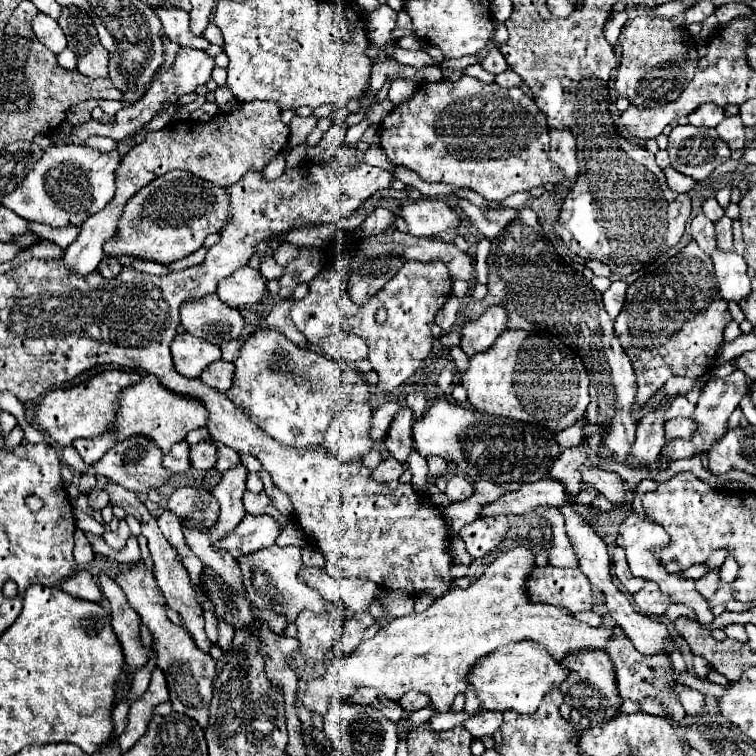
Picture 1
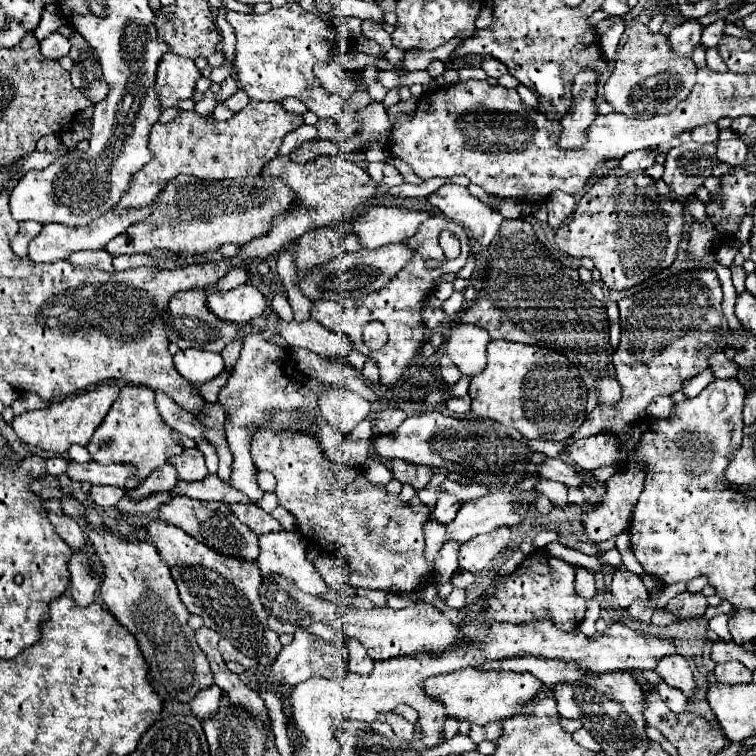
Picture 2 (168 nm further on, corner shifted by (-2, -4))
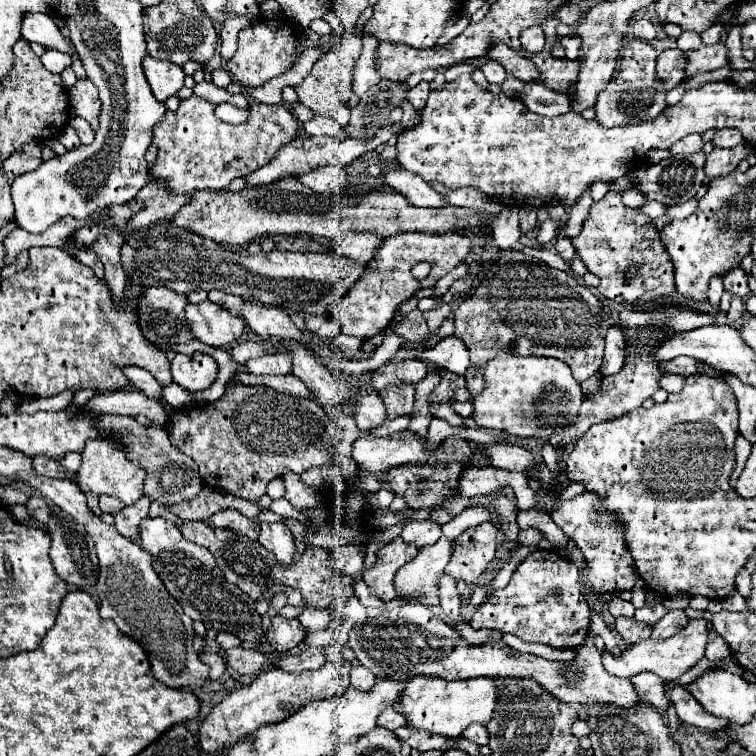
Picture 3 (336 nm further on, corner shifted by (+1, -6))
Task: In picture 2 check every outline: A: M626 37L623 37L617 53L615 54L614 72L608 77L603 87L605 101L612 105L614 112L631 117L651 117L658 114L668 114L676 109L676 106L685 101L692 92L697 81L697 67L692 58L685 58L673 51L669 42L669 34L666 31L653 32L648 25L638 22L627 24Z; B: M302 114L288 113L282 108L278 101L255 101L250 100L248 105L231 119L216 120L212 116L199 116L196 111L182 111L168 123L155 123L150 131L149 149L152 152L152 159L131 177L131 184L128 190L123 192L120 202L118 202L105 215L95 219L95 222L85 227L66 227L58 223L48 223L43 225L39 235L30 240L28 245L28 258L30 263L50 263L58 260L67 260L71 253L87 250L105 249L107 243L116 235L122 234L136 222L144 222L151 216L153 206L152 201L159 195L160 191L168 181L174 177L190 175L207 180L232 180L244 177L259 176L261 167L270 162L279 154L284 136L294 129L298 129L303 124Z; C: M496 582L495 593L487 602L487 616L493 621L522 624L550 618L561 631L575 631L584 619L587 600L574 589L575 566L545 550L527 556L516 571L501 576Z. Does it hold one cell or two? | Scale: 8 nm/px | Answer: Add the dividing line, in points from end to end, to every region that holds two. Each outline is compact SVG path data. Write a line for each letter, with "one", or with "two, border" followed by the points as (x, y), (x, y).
A: one
B: two, border (150, 206), (136, 207), (122, 215), (111, 211)
C: one

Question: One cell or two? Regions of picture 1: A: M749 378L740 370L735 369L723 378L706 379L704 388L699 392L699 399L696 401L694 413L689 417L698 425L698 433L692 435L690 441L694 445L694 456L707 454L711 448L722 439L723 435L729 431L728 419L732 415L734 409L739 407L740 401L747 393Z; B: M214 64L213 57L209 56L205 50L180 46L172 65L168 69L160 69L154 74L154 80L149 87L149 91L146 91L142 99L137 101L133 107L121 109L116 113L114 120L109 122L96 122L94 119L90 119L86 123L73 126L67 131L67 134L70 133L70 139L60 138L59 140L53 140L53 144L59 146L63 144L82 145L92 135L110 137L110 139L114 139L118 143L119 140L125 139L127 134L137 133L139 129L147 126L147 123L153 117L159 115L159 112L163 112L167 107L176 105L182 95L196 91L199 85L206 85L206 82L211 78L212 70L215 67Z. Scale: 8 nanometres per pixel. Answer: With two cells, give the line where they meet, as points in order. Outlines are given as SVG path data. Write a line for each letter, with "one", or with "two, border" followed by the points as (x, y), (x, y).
A: one
B: one

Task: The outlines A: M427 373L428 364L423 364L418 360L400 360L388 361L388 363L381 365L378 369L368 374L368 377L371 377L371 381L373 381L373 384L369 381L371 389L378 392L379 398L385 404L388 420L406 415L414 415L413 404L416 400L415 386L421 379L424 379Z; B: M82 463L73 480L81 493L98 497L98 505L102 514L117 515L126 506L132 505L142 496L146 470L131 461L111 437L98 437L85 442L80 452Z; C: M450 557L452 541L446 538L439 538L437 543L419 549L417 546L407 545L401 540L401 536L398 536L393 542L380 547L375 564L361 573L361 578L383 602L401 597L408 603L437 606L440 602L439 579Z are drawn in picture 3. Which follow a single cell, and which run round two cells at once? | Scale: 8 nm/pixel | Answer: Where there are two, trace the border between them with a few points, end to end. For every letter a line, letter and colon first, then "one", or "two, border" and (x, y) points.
A: two, border (415, 384), (406, 381), (391, 383), (377, 391)
B: two, border (98, 498), (103, 494), (116, 496), (125, 506)
C: two, border (419, 549), (416, 555), (395, 573), (393, 585), (397, 597)

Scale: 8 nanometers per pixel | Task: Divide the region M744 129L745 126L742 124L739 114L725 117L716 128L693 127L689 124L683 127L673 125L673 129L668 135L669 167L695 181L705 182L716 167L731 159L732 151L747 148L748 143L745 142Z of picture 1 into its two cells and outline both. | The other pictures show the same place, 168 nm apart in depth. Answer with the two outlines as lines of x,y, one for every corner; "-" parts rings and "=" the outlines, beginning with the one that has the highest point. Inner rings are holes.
739,114
725,117
722,123
715,128
718,137
722,139
723,143
726,143
731,152
747,148
748,143
745,142
744,129
745,126
742,124
742,118
739,118
=
689,124
683,127
673,125
673,129
668,135
667,151
670,158
669,167
698,182
705,182
716,167
731,159
730,149
718,137
715,128
693,127

